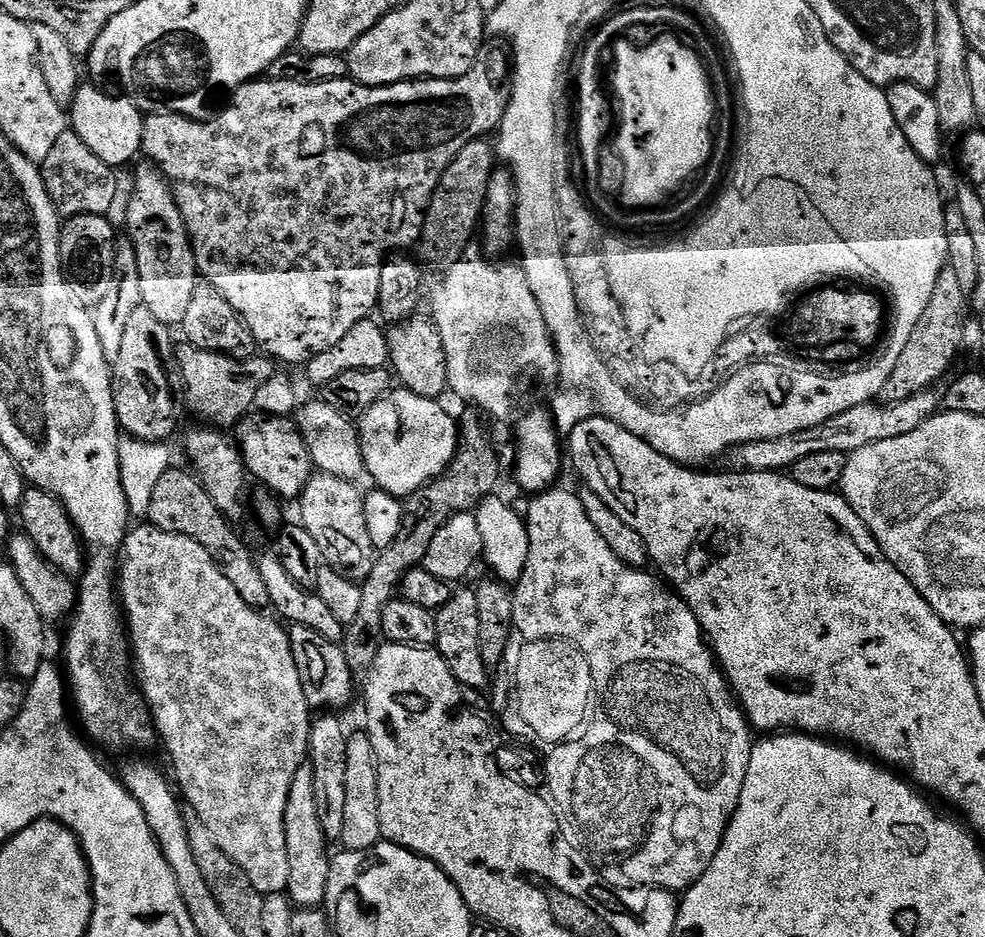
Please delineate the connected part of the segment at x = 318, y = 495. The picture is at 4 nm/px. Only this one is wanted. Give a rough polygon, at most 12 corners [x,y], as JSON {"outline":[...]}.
{"outline":[[313,475],[298,520],[325,565],[362,582],[378,550],[365,493]]}

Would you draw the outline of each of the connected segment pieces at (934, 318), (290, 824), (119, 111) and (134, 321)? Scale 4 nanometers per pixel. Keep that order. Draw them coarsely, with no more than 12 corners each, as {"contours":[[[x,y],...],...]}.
{"contours":[[[945,266],[879,394],[929,391],[964,344],[964,293]],[[301,764],[286,802],[287,895],[325,903],[330,842],[318,822],[314,770]],[[87,84],[71,127],[102,162],[130,163],[145,117],[131,100]],[[134,310],[110,368],[117,425],[171,441],[169,325]]]}

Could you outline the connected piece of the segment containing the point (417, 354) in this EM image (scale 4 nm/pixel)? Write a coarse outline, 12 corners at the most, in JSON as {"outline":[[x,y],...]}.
{"outline":[[431,315],[387,329],[395,379],[427,400],[449,391],[446,350]]}

